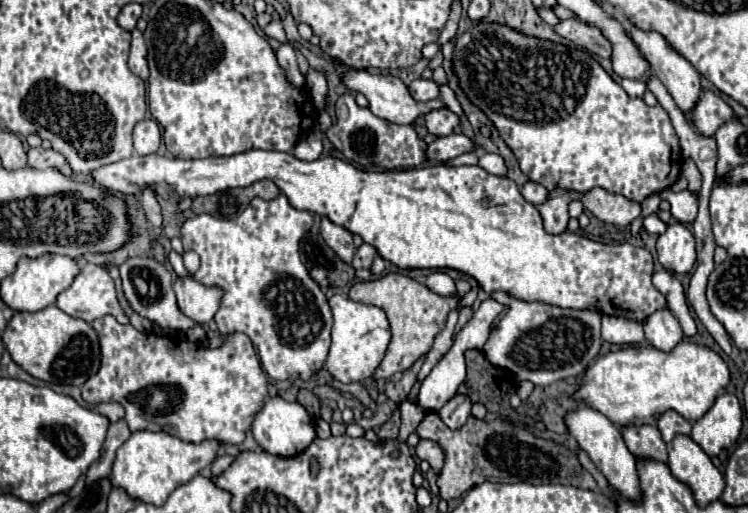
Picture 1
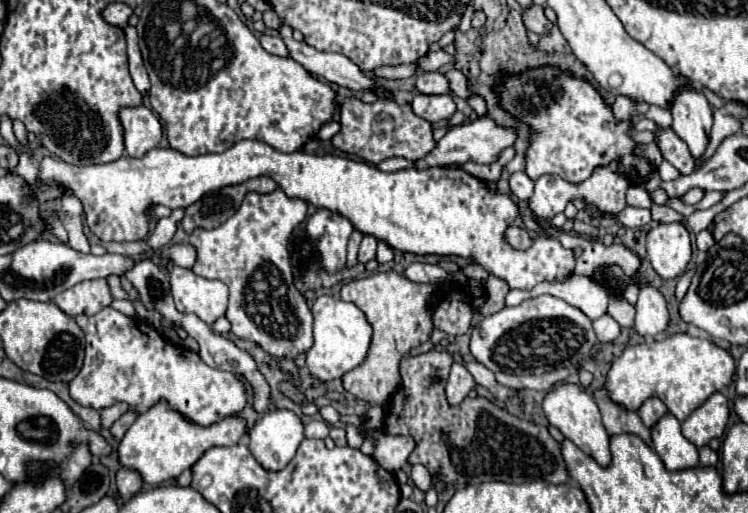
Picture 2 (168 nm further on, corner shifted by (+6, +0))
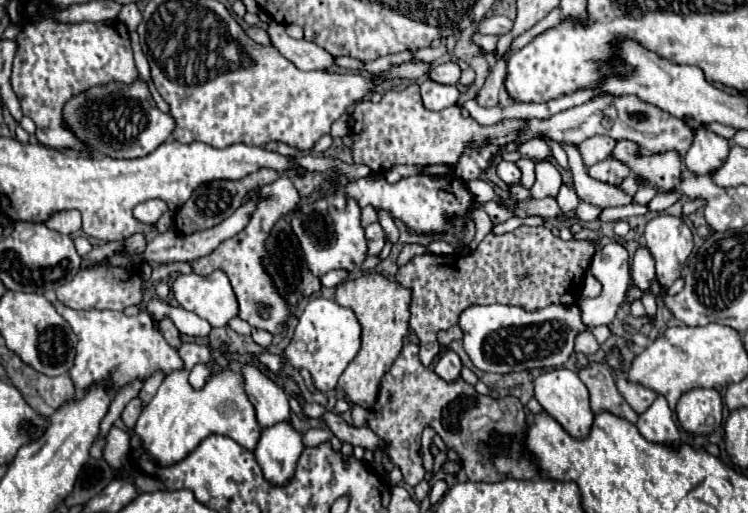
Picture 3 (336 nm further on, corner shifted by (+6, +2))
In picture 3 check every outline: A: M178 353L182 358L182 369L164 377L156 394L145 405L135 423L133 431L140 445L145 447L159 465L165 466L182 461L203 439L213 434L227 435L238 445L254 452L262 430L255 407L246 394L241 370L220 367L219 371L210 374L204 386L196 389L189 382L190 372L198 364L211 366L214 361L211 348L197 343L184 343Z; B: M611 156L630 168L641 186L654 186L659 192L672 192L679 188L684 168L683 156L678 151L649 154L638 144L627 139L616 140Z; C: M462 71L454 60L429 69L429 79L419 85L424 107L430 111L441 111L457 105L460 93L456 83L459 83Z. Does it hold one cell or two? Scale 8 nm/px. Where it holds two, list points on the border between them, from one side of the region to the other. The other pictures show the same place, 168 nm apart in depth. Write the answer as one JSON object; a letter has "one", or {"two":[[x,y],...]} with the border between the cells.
{"A":"one","B":"one","C":{"two":[[428,79],[442,83],[455,86]]}}

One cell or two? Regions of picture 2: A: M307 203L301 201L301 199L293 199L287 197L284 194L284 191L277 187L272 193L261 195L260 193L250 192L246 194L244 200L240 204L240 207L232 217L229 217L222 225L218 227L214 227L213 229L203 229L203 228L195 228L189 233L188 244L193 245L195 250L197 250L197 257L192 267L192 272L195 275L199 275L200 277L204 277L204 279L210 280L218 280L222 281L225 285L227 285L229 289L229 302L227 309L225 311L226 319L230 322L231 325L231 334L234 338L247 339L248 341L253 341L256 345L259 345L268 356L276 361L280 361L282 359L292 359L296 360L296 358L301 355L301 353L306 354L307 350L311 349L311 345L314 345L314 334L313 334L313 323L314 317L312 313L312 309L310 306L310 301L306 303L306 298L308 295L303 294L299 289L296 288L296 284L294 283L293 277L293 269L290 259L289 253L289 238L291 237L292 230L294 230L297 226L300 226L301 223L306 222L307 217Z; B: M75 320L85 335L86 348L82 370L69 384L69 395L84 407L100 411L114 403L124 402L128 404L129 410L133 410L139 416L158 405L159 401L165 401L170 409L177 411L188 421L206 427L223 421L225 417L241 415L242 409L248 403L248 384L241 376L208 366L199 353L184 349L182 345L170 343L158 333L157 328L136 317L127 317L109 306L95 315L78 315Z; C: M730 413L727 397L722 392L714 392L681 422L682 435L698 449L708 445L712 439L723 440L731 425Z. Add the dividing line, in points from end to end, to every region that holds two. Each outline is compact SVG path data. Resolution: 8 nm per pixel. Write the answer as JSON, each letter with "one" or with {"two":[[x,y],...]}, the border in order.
{"A":"one","B":"one","C":"one"}

